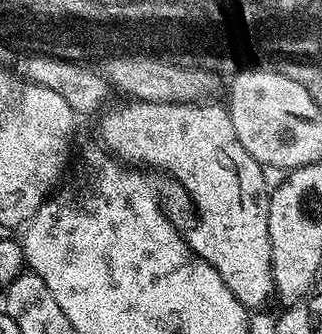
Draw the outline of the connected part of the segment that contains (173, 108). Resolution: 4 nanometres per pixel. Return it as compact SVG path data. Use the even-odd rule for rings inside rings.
M209 100L126 103L100 115L104 149L134 168L166 170L189 193L197 209L197 223L189 234L187 230L188 244L194 254L223 276L239 304L254 308L269 297L272 299L275 289L269 243L271 186L265 183L263 167L239 144L228 109L224 105L212 106L214 103Z

